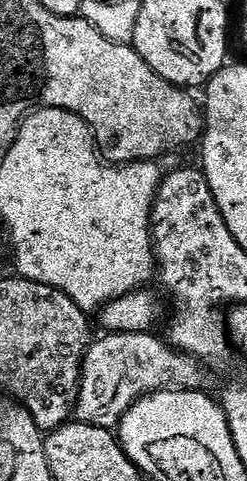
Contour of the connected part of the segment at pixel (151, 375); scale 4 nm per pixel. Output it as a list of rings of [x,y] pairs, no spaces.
[[[114,332],[102,335],[102,340],[94,339],[85,352],[85,359],[81,361],[81,382],[75,416],[80,423],[94,424],[100,428],[110,430],[120,425],[122,418],[131,410],[133,403],[150,392],[162,390],[205,390],[210,386],[209,372],[200,360],[194,356],[187,356],[177,351],[172,344],[161,340],[153,332]]]

